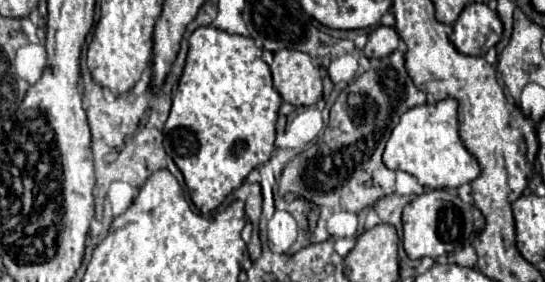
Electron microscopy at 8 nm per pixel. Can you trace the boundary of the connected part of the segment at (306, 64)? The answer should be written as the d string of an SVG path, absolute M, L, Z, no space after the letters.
M279 50L271 64L273 86L293 106L311 106L321 100L321 72L311 56L299 50Z

